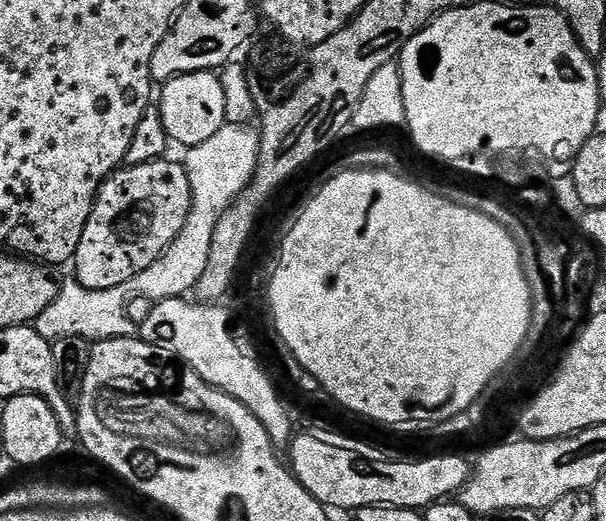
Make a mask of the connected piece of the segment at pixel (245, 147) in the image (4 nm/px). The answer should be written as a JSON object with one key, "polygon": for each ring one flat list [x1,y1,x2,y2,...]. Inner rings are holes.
{"polygon":[[224,124,206,143,198,143,187,150,182,164,190,179,192,206,178,236,150,267,134,279,118,287,87,289,76,278,70,277,61,284,60,293,51,305,36,318,34,327,48,340,70,334,93,340,106,337,133,336,136,325,126,315,126,303,131,297,149,297,149,302,164,301,167,297,184,297,195,290,198,279,206,271,214,227,221,214,235,201,238,194,252,182,256,170,256,152,260,149,260,135,248,125]]}

